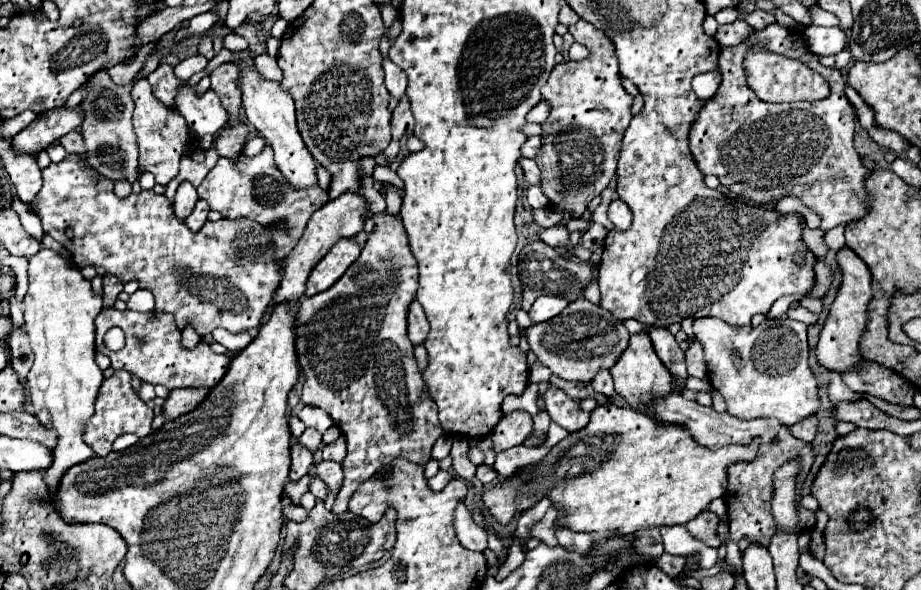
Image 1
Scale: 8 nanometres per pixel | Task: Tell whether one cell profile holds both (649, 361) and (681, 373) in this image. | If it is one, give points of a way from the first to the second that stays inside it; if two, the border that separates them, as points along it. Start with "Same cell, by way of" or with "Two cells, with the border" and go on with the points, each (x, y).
Two cells, with the border (647, 330), (657, 356), (659, 356), (661, 362), (665, 364), (675, 379)

